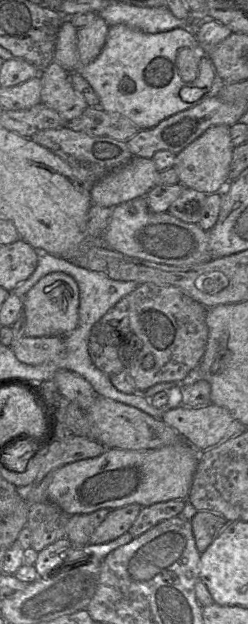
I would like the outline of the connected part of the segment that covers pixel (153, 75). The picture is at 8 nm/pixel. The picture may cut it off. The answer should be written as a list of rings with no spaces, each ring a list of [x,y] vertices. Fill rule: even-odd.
[[[68,20],[61,24],[56,37],[54,61],[69,73],[78,73],[83,76],[99,97],[99,107],[107,112],[120,113],[129,118],[139,130],[150,129],[162,120],[196,106],[208,96],[215,96],[225,83],[217,76],[210,59],[204,56],[197,39],[191,30],[175,28],[170,31],[148,34],[128,27],[124,24],[110,26],[105,45],[101,53],[89,64],[82,64],[77,53],[77,28]],[[182,48],[195,49],[200,54],[201,60],[198,67],[197,78],[192,82],[184,82],[179,74],[176,57]],[[182,88],[203,89],[203,96],[199,101],[186,102],[180,97]]]

